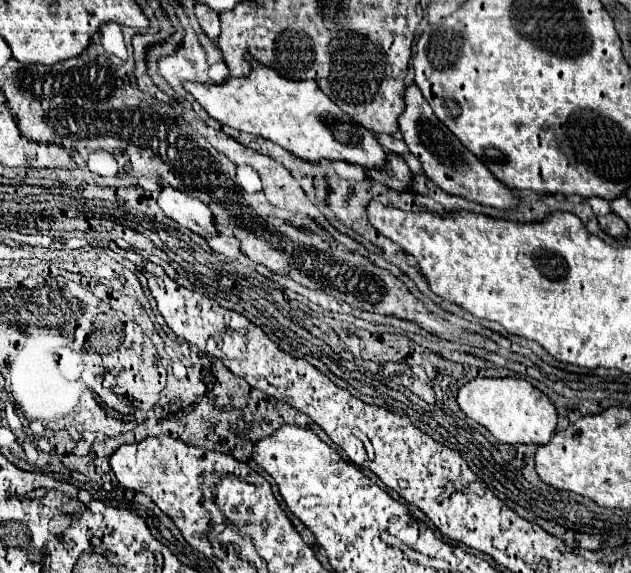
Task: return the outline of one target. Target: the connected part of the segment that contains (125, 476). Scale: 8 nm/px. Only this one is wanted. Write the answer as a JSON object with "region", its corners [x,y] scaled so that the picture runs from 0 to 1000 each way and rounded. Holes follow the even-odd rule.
{"region":[[[241,761],[241,764],[228,764],[222,771],[212,771],[212,775],[190,778],[174,796],[174,817],[197,852],[238,866],[241,876],[260,897],[266,897],[273,904],[273,911],[282,918],[288,935],[307,956],[314,956],[314,949],[317,949],[317,932],[320,935],[326,935],[333,928],[349,932],[355,925],[355,918],[330,914],[330,890],[320,880],[323,869],[320,869],[317,853],[320,832],[326,824],[341,827],[368,824],[368,829],[384,834],[395,829],[396,824],[401,825],[390,808],[374,803],[361,791],[311,782],[311,778],[292,775],[285,768],[276,768],[269,761]],[[338,813],[341,820],[331,820],[331,815]]]}

